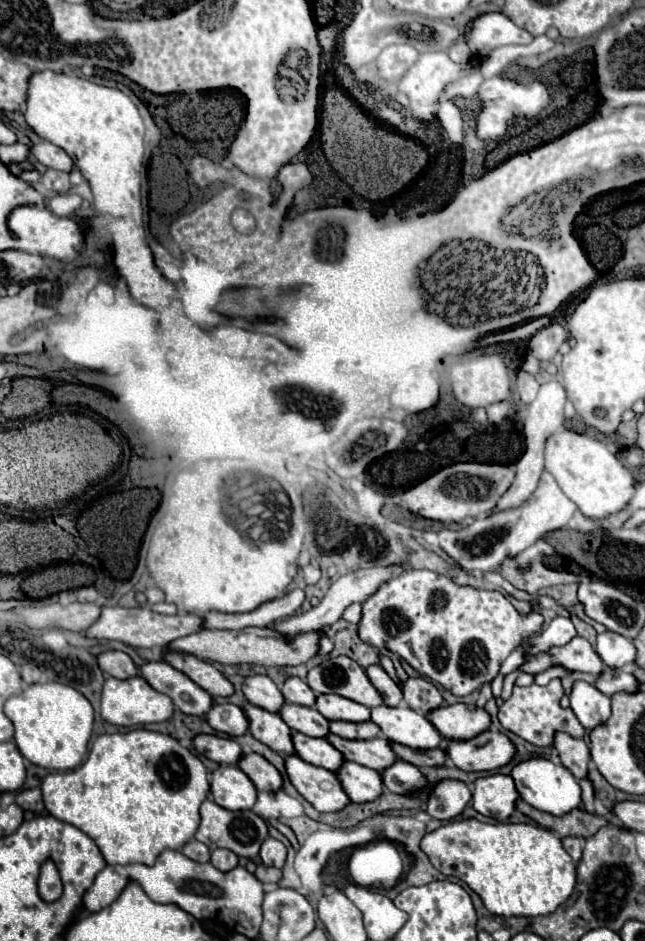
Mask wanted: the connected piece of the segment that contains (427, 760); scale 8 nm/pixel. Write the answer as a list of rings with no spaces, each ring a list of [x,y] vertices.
[[[389,742],[389,744],[391,744],[391,748],[395,748],[395,754],[399,756],[399,760],[405,760],[415,766],[441,766],[445,762],[443,746],[433,748],[433,750],[413,750],[403,744],[395,744],[395,742]]]

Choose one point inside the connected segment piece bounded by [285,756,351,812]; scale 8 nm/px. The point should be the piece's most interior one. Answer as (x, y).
(320, 787)

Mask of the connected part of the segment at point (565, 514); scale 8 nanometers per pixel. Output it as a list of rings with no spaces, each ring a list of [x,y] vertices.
[[[545,470],[541,474],[537,490],[527,498],[519,508],[511,512],[501,512],[489,518],[477,518],[463,530],[441,530],[439,532],[439,546],[453,558],[457,564],[467,572],[491,572],[495,570],[505,558],[519,554],[521,550],[529,548],[535,540],[539,540],[545,532],[563,528],[569,518],[575,514],[575,502],[571,502],[561,488],[557,486],[555,478]]]

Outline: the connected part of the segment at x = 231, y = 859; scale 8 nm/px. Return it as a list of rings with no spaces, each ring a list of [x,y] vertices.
[[[217,848],[217,850],[213,850],[213,852],[211,852],[211,864],[213,864],[215,868],[223,870],[223,872],[227,872],[227,870],[235,868],[235,866],[237,866],[237,862],[239,862],[239,858],[237,858],[237,854],[233,854],[231,850]]]

